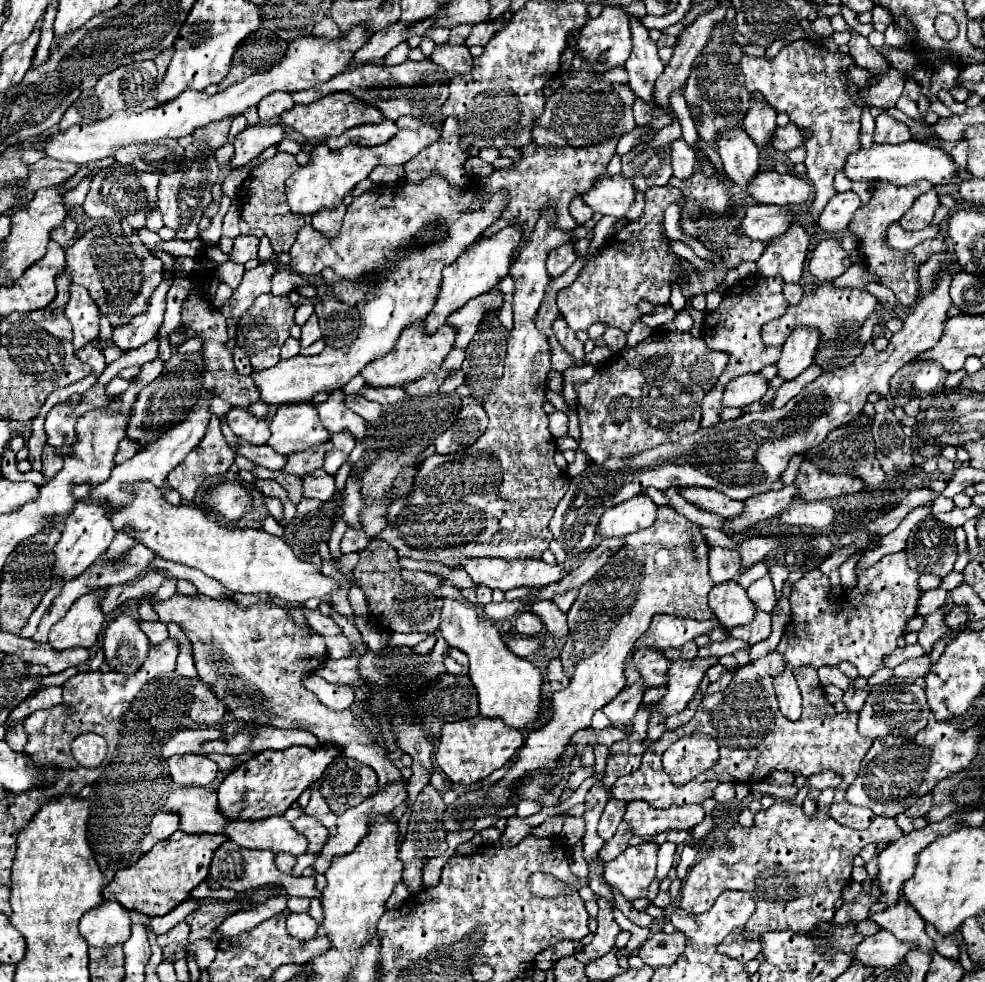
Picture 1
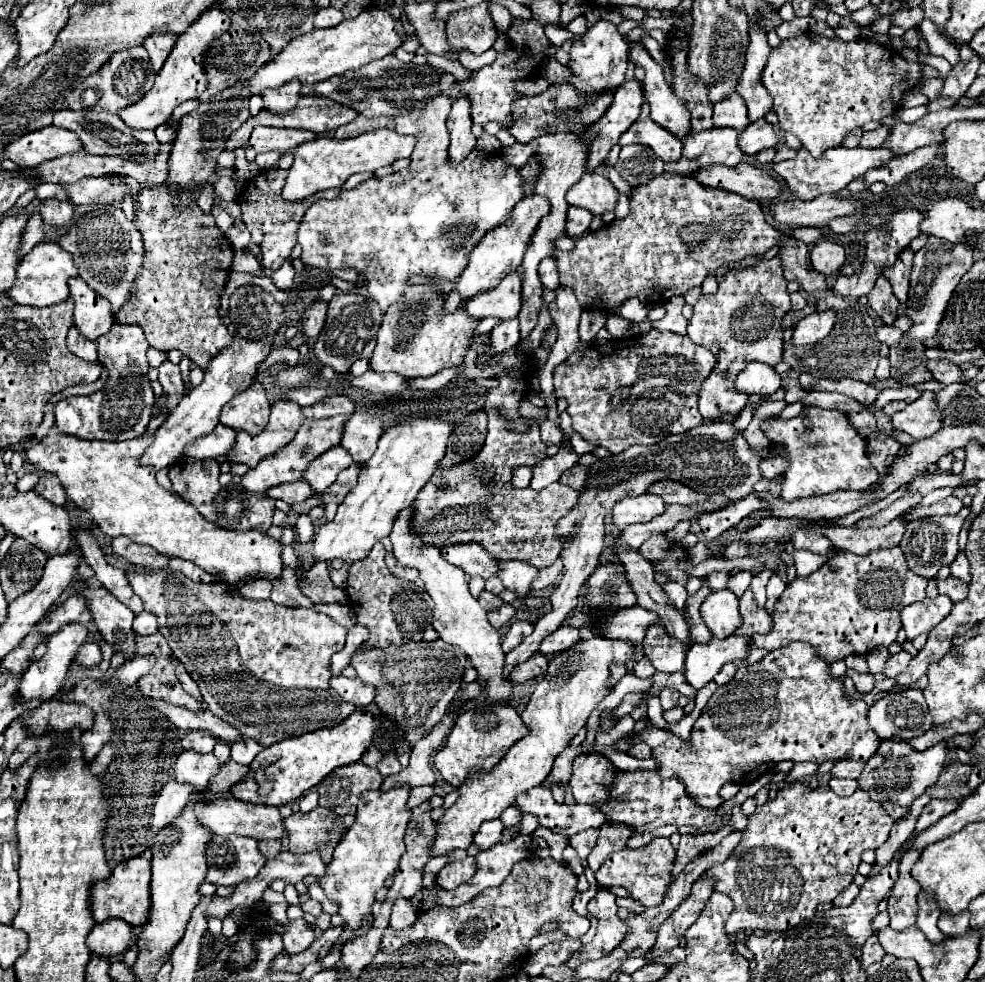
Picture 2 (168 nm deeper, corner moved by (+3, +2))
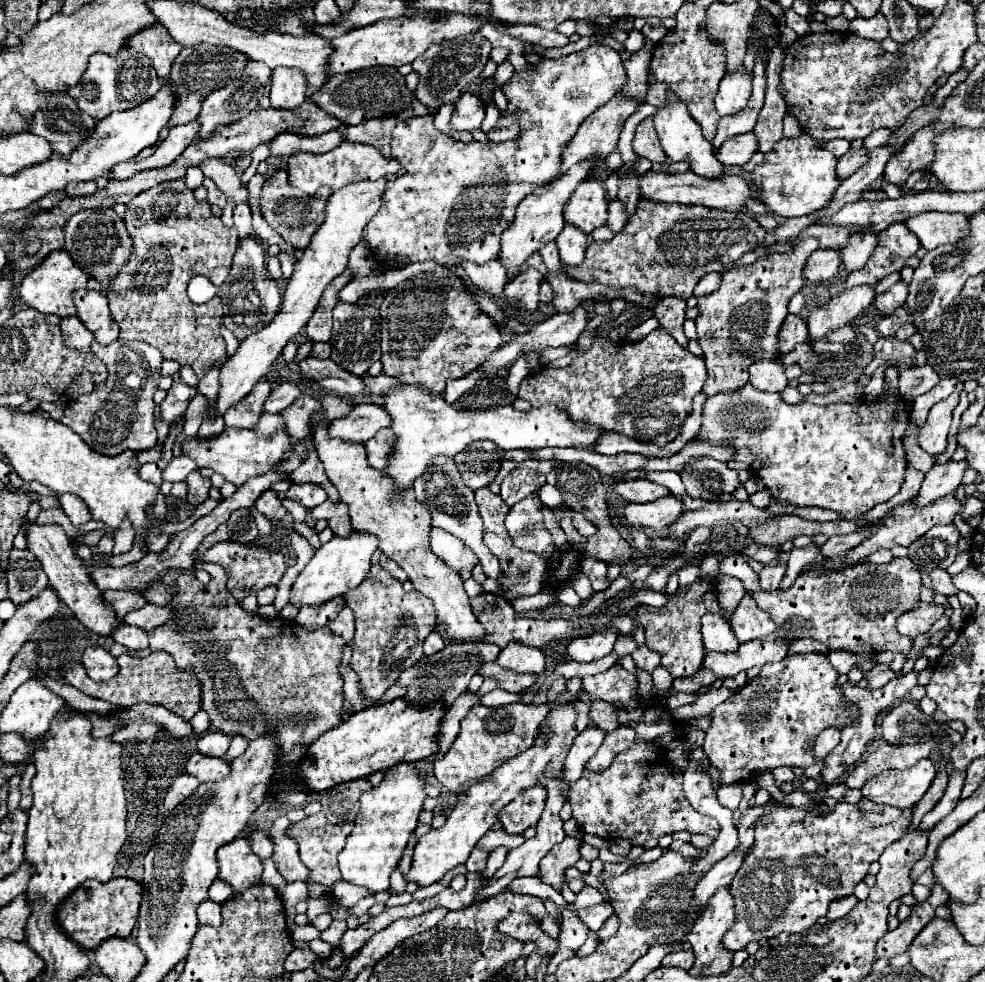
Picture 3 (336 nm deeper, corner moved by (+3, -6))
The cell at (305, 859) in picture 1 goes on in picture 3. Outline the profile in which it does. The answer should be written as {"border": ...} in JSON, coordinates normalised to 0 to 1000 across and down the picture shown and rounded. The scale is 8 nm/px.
{"border":[[[293,939],[291,940],[293,947],[295,947],[295,953],[299,955],[299,957],[306,957],[306,959],[316,959],[316,957],[320,957],[320,955],[324,955],[324,947],[322,945],[318,945],[316,941],[312,941],[312,943],[302,943],[299,940]]]}

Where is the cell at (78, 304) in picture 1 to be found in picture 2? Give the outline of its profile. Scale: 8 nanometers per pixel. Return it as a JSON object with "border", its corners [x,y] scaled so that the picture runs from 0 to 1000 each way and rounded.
{"border":[[[82,283],[70,285],[70,297],[72,297],[72,303],[76,305],[76,322],[74,324],[76,324],[78,336],[86,344],[98,346],[117,328],[111,308],[107,303],[98,301]]]}

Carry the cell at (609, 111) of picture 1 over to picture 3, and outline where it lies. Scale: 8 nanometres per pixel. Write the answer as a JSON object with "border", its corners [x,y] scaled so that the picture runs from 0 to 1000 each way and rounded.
{"border":[[[509,118],[505,122],[505,126],[494,134],[494,141],[498,145],[515,145],[515,143],[523,143],[527,138],[527,124],[523,118]]]}

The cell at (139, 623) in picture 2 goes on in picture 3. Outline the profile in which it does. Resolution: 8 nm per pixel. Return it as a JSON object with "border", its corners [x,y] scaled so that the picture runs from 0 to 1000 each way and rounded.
{"border":[[[121,635],[119,642],[115,642],[113,650],[127,658],[129,662],[147,662],[151,658],[151,650],[149,644],[139,640],[139,637],[131,637],[131,635]]]}

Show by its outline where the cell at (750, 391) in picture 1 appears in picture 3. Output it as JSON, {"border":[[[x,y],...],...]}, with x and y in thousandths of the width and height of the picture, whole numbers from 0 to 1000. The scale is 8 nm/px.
{"border":[[[791,365],[785,367],[773,367],[766,369],[760,375],[760,389],[769,395],[769,397],[777,397],[777,399],[795,399],[795,395],[799,393],[799,385],[797,385],[797,375],[793,371]]]}

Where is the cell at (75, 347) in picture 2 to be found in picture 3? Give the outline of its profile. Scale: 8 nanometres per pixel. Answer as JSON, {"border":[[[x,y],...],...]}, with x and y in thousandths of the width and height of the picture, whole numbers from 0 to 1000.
{"border":[[[74,320],[70,324],[62,326],[62,336],[64,336],[64,346],[70,354],[76,356],[92,356],[92,348],[94,348],[94,340],[90,340],[88,332]]]}

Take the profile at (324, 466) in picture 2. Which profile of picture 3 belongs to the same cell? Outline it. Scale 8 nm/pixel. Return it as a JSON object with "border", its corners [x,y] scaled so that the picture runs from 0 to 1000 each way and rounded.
{"border":[[[295,493],[295,497],[291,499],[289,505],[304,511],[312,519],[316,519],[332,509],[330,499],[326,495],[320,495],[320,493]]]}

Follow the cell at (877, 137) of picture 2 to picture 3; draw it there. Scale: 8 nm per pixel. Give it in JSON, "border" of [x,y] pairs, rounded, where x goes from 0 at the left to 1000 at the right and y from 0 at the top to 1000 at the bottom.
{"border":[[[880,151],[866,153],[866,155],[860,155],[858,159],[854,159],[850,165],[850,181],[858,183],[858,181],[862,181],[862,177],[870,175],[880,165],[878,157],[880,157]]]}

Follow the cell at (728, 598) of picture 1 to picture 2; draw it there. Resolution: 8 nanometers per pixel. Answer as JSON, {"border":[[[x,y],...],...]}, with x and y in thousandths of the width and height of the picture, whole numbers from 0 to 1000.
{"border":[[[740,599],[722,603],[710,621],[726,650],[738,650],[752,637],[750,609]]]}

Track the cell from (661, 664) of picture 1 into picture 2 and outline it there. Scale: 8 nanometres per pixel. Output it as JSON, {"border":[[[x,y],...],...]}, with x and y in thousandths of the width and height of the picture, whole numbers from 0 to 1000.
{"border":[[[659,637],[657,648],[653,652],[655,670],[663,676],[667,684],[689,684],[693,682],[695,662],[697,656],[689,654],[687,650],[681,650],[671,637]]]}

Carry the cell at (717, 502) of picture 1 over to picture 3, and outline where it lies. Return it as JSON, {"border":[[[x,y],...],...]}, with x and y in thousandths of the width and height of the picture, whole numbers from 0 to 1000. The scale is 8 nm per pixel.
{"border":[[[632,489],[622,491],[620,495],[637,511],[665,511],[671,505],[677,505],[679,499],[661,489]]]}

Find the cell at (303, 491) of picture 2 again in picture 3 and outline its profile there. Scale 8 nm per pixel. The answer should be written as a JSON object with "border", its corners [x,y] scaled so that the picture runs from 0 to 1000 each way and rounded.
{"border":[[[277,499],[267,501],[259,511],[259,517],[273,530],[285,530],[291,525],[291,519],[285,515],[285,509],[279,505]]]}

